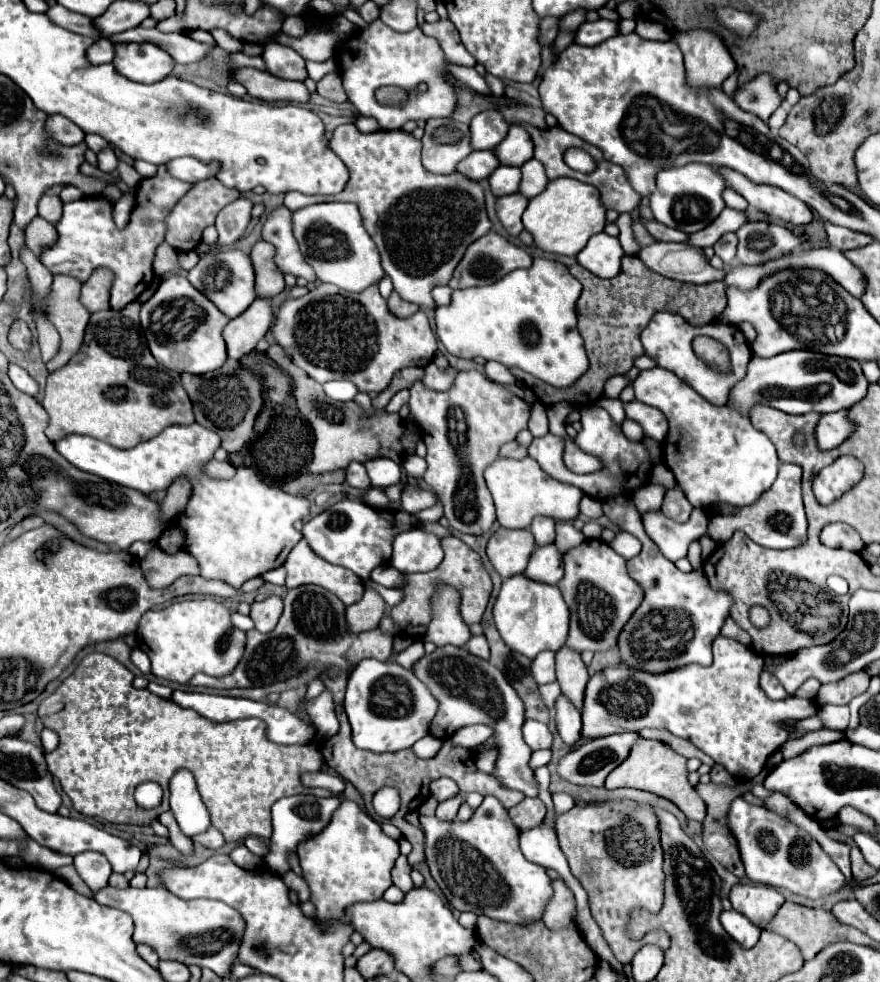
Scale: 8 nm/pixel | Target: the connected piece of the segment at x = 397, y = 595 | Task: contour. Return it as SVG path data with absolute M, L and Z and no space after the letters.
M365 581L365 585L369 585L371 589L375 589L381 597L383 597L383 601L391 607L391 605L397 605L397 601L401 601L401 591L399 589L387 589L387 587L381 587L381 585L377 585L375 581Z

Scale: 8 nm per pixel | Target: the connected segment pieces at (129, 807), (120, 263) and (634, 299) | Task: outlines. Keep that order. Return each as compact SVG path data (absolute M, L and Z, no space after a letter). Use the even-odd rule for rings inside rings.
M93 653L93 655L87 655L87 657L77 665L77 681L81 683L79 689L75 689L75 671L73 671L73 673L59 685L59 689L57 689L55 693L51 693L47 699L43 699L41 705L39 705L39 719L41 719L41 723L43 723L47 729L51 729L51 731L55 731L55 733L59 735L59 745L57 745L57 749L55 749L53 753L47 753L47 755L45 755L47 767L49 767L49 771L59 779L63 791L65 791L65 793L69 795L69 799L73 801L73 809L75 809L75 811L79 811L79 813L83 813L83 815L89 815L89 817L101 817L101 819L111 821L111 823L135 823L135 825L145 825L145 823L149 823L149 819L159 817L163 811L169 811L169 779L171 779L171 775L173 775L177 769L185 767L185 769L193 771L195 779L197 779L197 789L199 795L201 795L201 801L205 803L205 807L207 807L207 811L209 811L211 825L217 827L217 829L223 833L225 841L239 841L239 839L243 839L243 837L247 837L247 835L257 835L257 837L269 839L269 809L271 809L271 805L273 805L277 799L281 799L281 797L299 795L299 793L307 793L307 795L311 793L311 795L317 795L317 797L331 797L331 795L333 795L331 791L325 791L325 789L307 789L307 787L303 787L301 781L299 781L299 775L301 775L303 771L317 771L317 769L321 769L321 765L323 765L323 759L319 759L319 749L317 749L315 743L309 743L309 745L277 745L277 743L271 743L271 741L265 737L265 723L263 723L261 719L241 719L241 721L231 721L231 723L213 723L213 721L201 717L201 715L199 715L197 711L193 711L193 709L183 709L183 707L179 707L179 705L173 703L173 701L167 701L167 699L161 699L161 697L153 695L153 693L147 689L135 689L135 687L133 687L133 679L135 679L135 675L133 675L125 665L117 663L115 659L107 657L107 655ZM147 781L155 781L155 783L159 783L161 789L163 789L163 801L161 801L161 805L155 807L155 809L141 809L141 807L135 803L135 799L133 799L135 787L141 785L141 783L147 783Z
M159 167L159 173L151 179L145 179L141 189L137 189L137 207L131 211L131 221L125 229L117 229L111 217L111 203L105 197L97 199L81 199L63 205L63 219L57 223L59 239L53 247L49 247L41 255L41 263L45 267L53 267L53 275L65 273L73 275L81 281L97 267L108 267L113 271L113 287L111 287L111 307L115 311L123 309L127 303L135 301L153 281L153 255L155 247L163 241L165 225L163 219L169 209L191 189L189 183L173 179L165 167Z
M623 255L621 273L611 279L595 277L581 265L573 265L569 271L583 285L581 297L577 299L577 329L585 341L585 351L591 363L589 371L575 385L567 389L555 389L551 385L537 385L537 379L523 373L521 369L511 369L515 379L523 381L535 393L535 397L547 407L555 403L569 403L569 405L573 403L573 407L585 409L597 403L603 395L605 381L613 375L627 373L633 367L633 359L643 355L639 335L657 311L679 313L693 325L705 325L709 321L715 321L727 305L725 285L721 281L705 285L673 281L657 273L651 273L633 255Z

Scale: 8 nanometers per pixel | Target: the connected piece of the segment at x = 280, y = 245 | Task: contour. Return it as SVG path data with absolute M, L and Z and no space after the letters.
M285 205L273 209L265 215L265 225L261 229L261 239L275 247L275 265L281 273L291 273L295 277L303 277L309 283L315 281L313 269L305 263L299 245L291 233L291 211Z

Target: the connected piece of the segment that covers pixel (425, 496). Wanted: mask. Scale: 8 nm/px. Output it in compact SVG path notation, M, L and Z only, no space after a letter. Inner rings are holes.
M405 485L401 493L401 507L407 513L419 513L423 509L433 507L435 503L437 503L437 497L431 491L421 489L417 485Z

